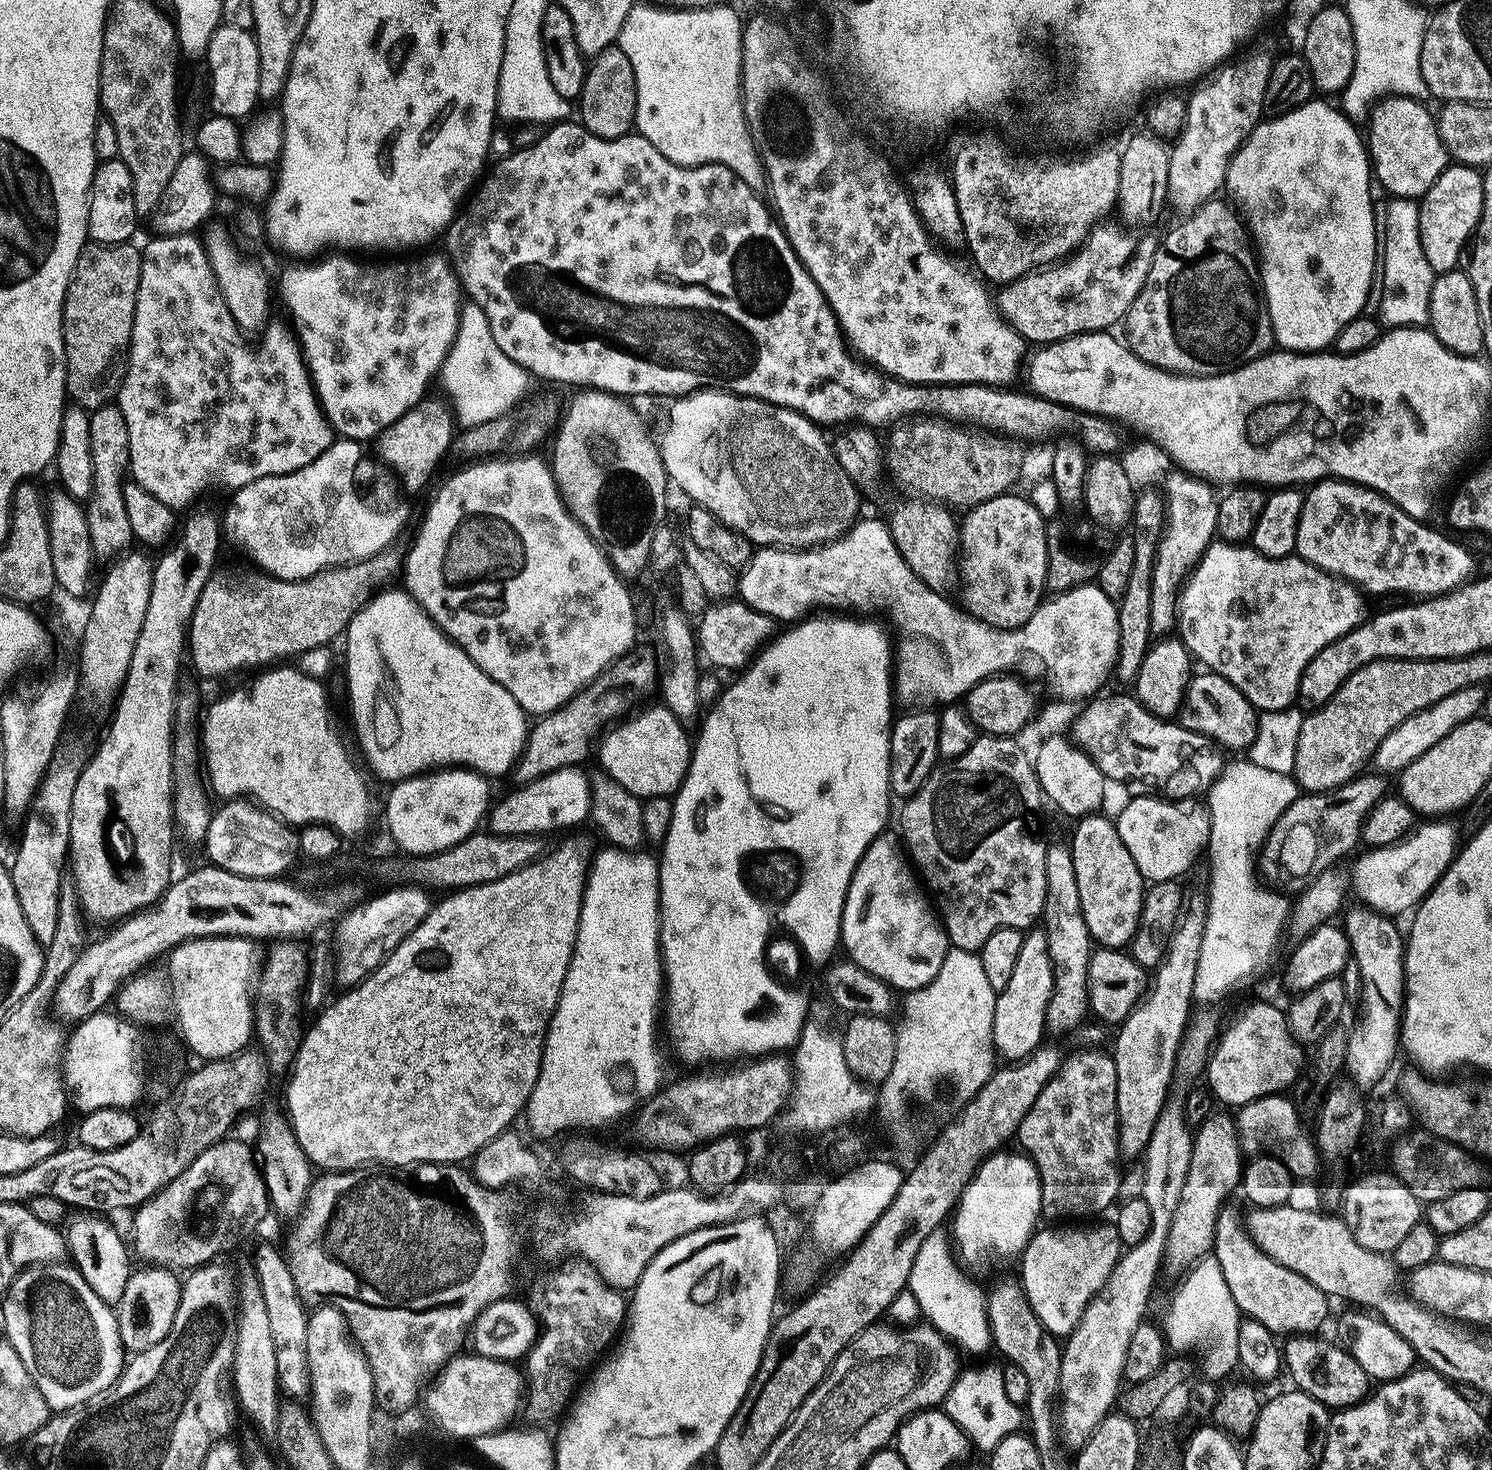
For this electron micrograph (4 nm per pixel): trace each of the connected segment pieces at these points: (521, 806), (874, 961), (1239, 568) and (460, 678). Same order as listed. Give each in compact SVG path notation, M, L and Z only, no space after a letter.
M583 767L563 768L554 774L535 780L532 784L517 787L513 796L508 796L490 812L491 831L500 837L533 836L547 837L547 832L559 828L576 828L588 824L592 814L592 781Z
M885 834L871 844L856 868L844 907L842 948L852 955L851 963L907 994L930 986L938 978L950 941L909 857L898 844L896 849L890 836Z
M1216 542L1181 589L1176 627L1193 657L1204 663L1205 669L1235 682L1256 711L1284 711L1297 703L1300 679L1312 659L1330 645L1351 637L1369 619L1367 602L1356 585L1318 570L1295 554L1287 560L1271 560L1248 546Z
M381 591L373 595L372 599L356 617L349 622L346 631L348 638L348 696L352 699L352 720L356 723L356 736L360 739L360 748L364 751L363 759L368 759L367 767L371 773L380 780L385 780L388 786L401 784L403 780L410 780L414 776L431 773L433 770L447 770L449 768L467 768L473 772L480 773L485 778L492 776L504 776L513 771L519 764L521 756L524 755L524 748L528 744L530 731L530 717L522 706L494 678L490 678L478 665L462 651L453 640L449 640L446 633L428 617L427 612L420 607L407 591L388 592Z

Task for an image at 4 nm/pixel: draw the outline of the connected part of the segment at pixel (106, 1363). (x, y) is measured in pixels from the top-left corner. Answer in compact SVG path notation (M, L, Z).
M71 1263L33 1264L25 1268L3 1297L4 1332L6 1340L18 1352L26 1370L46 1398L46 1404L56 1414L72 1414L75 1408L91 1405L97 1398L111 1393L126 1367L126 1340L121 1335L119 1318L113 1305L106 1303L90 1288L90 1283Z

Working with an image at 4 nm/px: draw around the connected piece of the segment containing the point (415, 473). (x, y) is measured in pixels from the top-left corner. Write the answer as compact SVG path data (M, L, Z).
M424 401L410 411L377 441L383 460L410 496L420 493L432 480L440 462L450 454L456 437L453 407L447 402Z

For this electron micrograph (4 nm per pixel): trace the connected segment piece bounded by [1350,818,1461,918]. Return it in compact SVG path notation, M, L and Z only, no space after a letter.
M1444 818L1421 823L1412 835L1403 841L1402 846L1377 848L1369 851L1369 856L1362 857L1352 880L1350 876L1350 884L1356 887L1356 892L1360 895L1359 903L1389 918L1400 918L1403 912L1411 913L1423 904L1458 855L1461 833L1458 828L1456 833L1455 826L1447 823L1450 822Z

